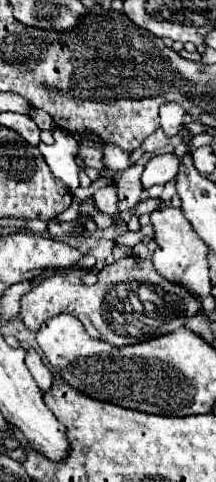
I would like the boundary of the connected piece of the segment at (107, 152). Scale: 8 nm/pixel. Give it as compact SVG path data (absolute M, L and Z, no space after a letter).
M84 131L84 133L82 133L82 139L100 145L102 165L104 165L104 171L100 171L100 177L102 177L102 179L116 181L116 173L126 171L126 169L132 167L132 163L130 163L130 153L124 151L122 147L116 147L114 143L108 143L108 141L102 141L98 135L92 135L90 131Z

